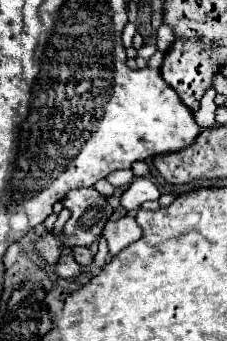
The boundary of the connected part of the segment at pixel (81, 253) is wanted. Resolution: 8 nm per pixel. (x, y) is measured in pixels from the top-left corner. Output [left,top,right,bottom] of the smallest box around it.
[72,246,94,266]

